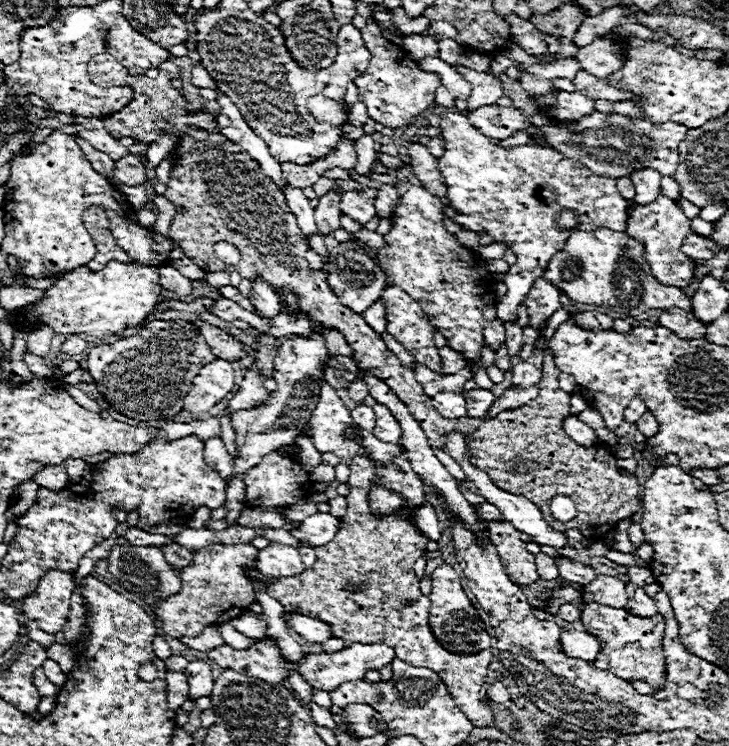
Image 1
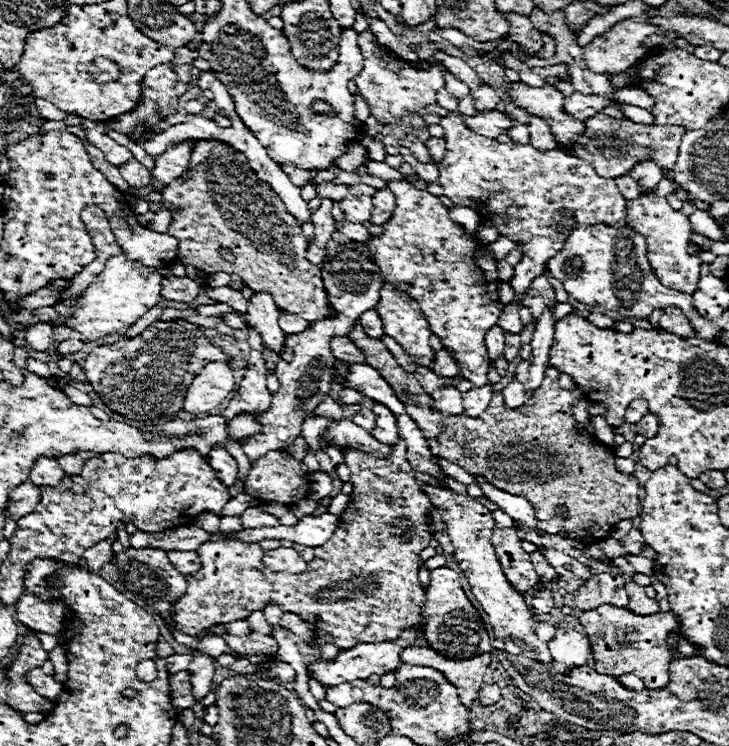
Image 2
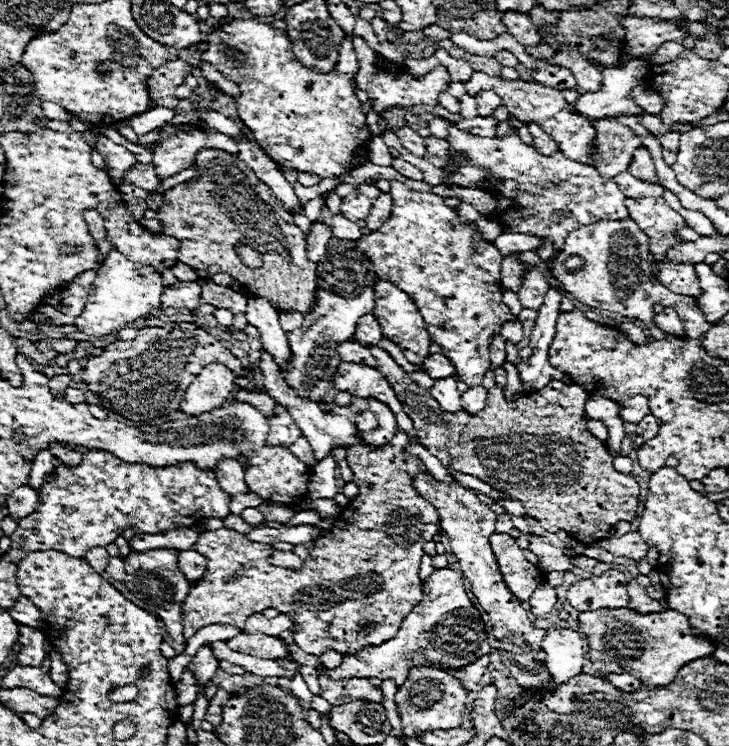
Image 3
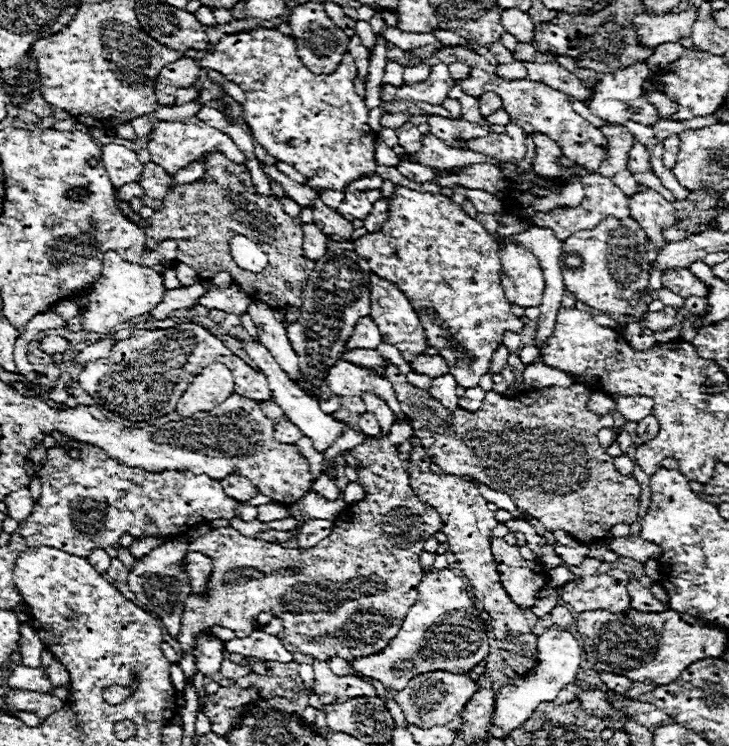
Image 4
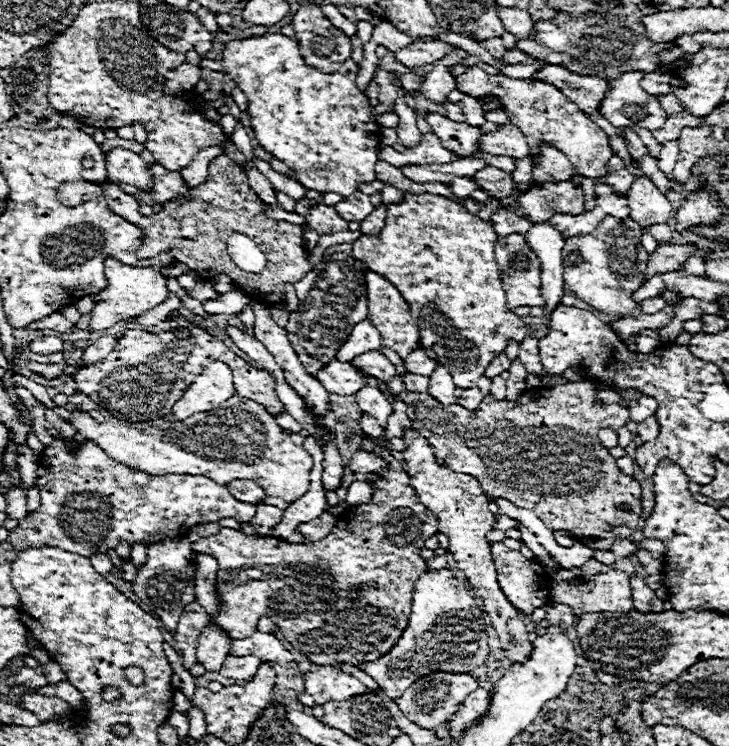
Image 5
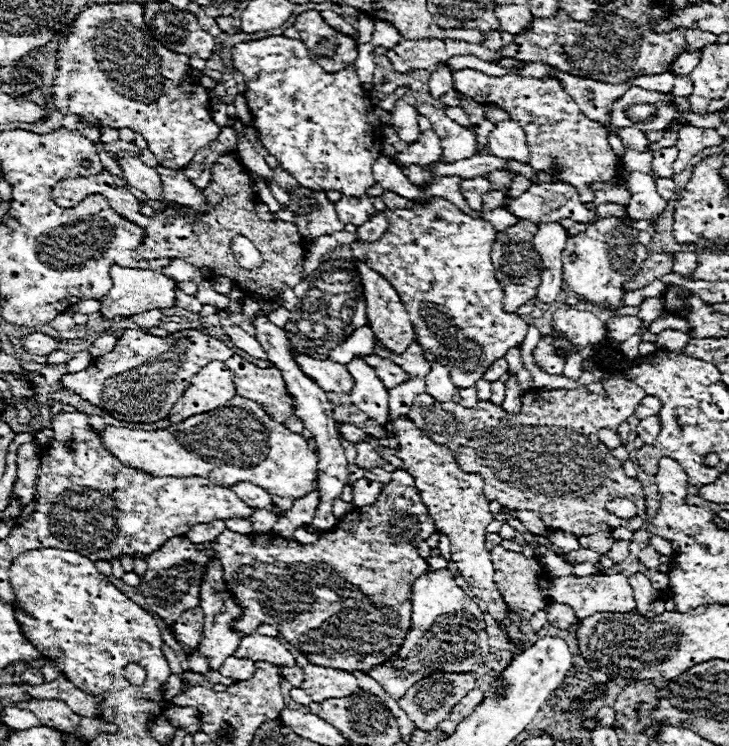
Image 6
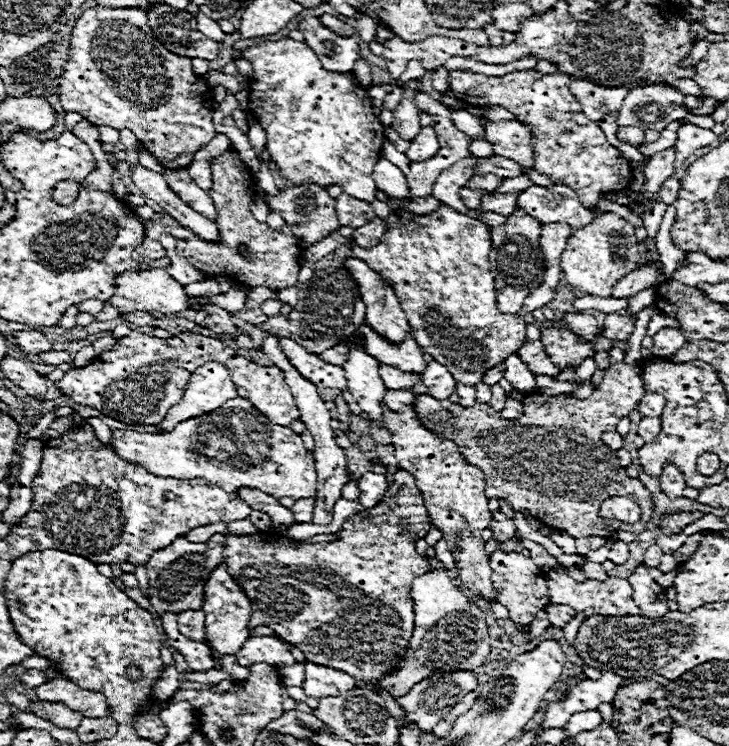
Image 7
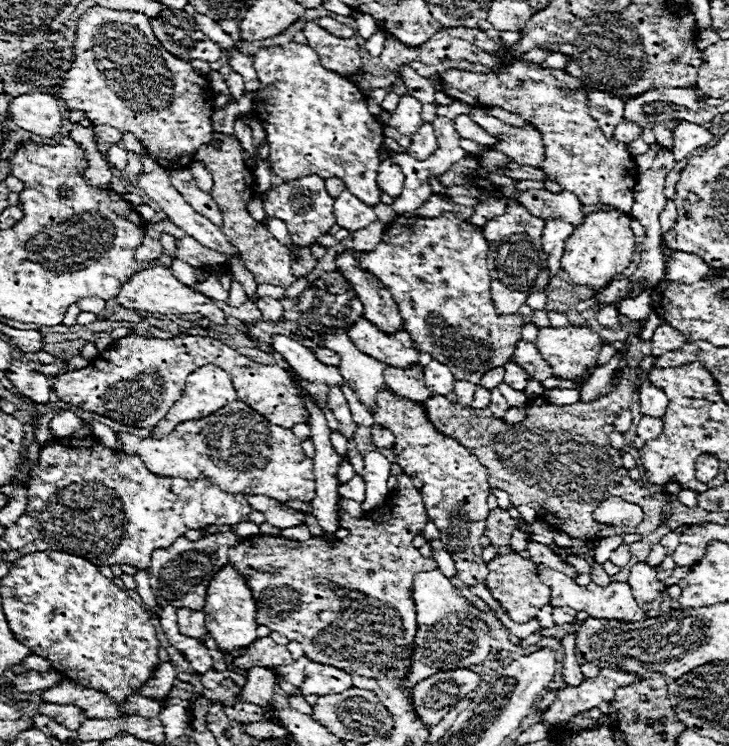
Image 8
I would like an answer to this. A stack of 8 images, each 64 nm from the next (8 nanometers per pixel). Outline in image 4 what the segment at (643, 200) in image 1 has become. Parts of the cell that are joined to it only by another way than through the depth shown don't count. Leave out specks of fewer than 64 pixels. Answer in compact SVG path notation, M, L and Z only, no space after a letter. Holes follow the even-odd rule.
M636 142L632 144L632 152L630 154L630 160L628 160L628 170L630 172L650 172L650 158L648 158L648 150Z

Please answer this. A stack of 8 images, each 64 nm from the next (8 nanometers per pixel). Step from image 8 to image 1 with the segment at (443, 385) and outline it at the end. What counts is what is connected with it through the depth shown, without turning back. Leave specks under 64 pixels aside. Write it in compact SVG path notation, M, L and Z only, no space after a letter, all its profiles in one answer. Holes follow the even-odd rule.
M438 392L432 396L432 406L444 416L444 418L462 418L466 416L466 402L460 392Z

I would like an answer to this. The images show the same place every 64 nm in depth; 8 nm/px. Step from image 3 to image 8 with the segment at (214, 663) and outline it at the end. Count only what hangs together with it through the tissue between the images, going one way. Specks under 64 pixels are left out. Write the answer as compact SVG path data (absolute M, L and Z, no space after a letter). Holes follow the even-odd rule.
M226 564L210 582L208 596L206 596L206 630L216 640L216 646L220 650L236 650L252 644L256 640L256 600L252 596L252 590L246 584L246 578L232 566Z

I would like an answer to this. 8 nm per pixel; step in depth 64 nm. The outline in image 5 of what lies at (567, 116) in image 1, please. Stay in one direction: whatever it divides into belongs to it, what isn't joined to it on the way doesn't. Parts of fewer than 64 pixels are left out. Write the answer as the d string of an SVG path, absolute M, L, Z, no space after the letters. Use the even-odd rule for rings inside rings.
M626 72L624 76L610 82L612 90L602 100L600 114L616 128L638 126L658 130L668 120L668 114L656 100L656 96L640 88L642 72Z

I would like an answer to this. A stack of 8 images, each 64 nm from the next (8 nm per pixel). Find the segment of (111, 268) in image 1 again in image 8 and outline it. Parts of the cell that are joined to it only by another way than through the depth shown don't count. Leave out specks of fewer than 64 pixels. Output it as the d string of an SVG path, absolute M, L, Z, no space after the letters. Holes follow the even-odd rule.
M152 266L134 274L130 282L122 286L122 292L116 296L116 300L120 302L120 306L130 310L146 310L146 312L160 312L160 314L202 314L204 318L216 324L224 324L224 312L214 304L212 298L182 284L172 274L172 270L164 266Z

